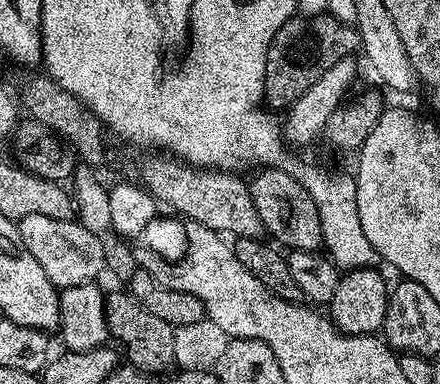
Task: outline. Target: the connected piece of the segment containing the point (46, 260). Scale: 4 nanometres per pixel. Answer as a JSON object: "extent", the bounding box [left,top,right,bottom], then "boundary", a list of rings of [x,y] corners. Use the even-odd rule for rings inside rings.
{"extent":[17,215,106,290],"boundary":[[[27,215],[27,218],[29,221],[23,219],[25,225],[20,221],[17,222],[19,235],[25,233],[22,239],[27,251],[33,249],[31,255],[37,253],[35,259],[39,267],[47,271],[47,279],[51,279],[51,283],[56,285],[58,290],[92,282],[103,273],[106,266],[102,244],[77,219],[72,221],[47,219],[47,215]]]}

